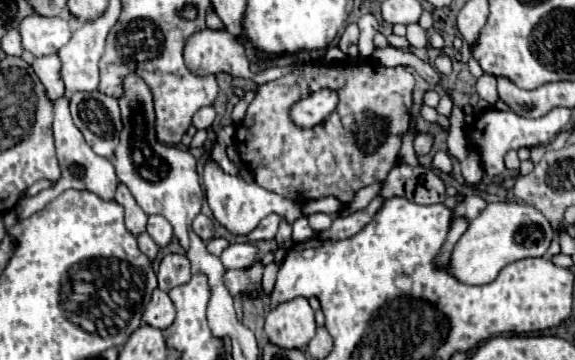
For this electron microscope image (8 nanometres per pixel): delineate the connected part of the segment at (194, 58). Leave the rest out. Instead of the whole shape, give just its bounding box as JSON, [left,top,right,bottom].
[183,28,293,85]

